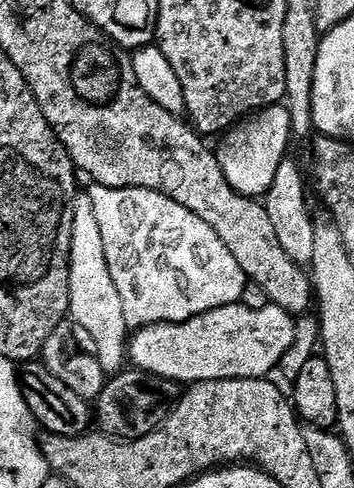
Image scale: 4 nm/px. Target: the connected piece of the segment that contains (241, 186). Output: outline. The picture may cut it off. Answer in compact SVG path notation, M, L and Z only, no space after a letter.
M285 104L269 105L266 109L251 113L238 124L231 125L219 141L222 142L216 145L218 162L231 187L246 197L265 198L266 192L272 187L272 179L276 179L280 163L288 157L286 148L292 142L290 113Z

